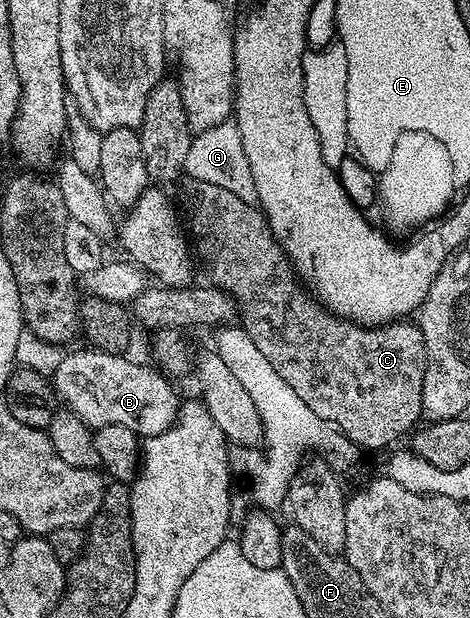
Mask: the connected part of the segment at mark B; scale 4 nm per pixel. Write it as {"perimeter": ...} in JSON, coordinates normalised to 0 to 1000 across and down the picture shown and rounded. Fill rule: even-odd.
{"perimeter":[[[147,566],[115,608],[115,631],[143,663],[198,694],[268,688],[298,707],[334,704],[366,691],[383,670],[387,646],[338,599],[321,594],[321,600],[264,574],[185,566]]]}

